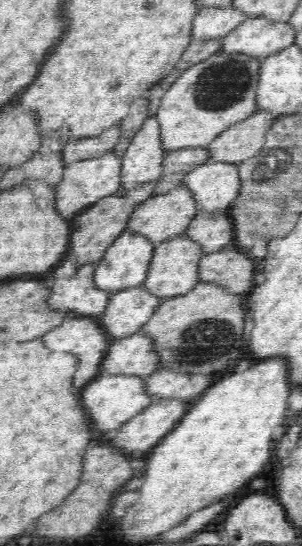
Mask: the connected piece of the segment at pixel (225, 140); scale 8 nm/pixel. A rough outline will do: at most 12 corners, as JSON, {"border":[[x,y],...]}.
{"border":[[257,110],[208,144],[208,160],[239,164],[264,147],[276,119]]}

